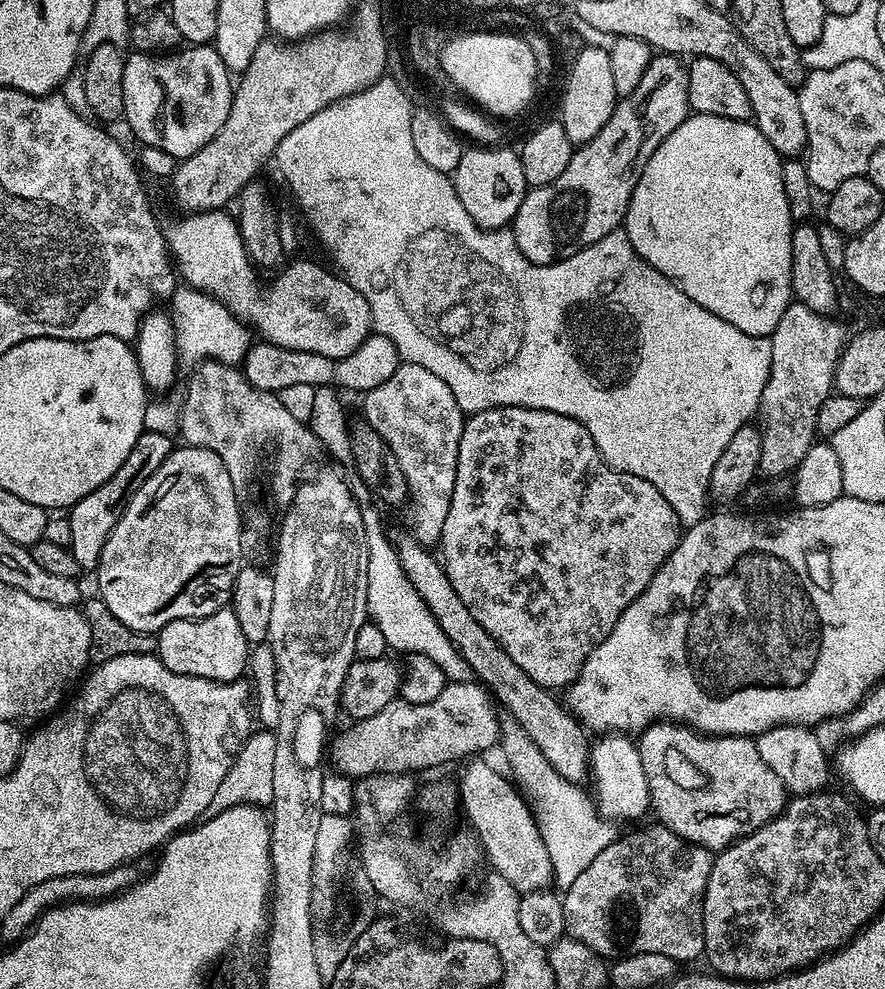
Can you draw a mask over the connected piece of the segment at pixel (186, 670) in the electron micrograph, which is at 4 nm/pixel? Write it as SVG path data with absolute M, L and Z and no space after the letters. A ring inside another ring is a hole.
M225 606L197 620L175 620L167 624L156 636L155 655L174 674L231 684L241 679L249 667L250 645L231 607Z

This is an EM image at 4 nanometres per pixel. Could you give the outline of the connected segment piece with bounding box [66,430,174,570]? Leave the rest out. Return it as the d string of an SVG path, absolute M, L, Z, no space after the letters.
M145 430L138 438L138 442L134 442L134 450L126 454L126 462L122 462L122 466L118 466L118 470L114 470L114 474L106 478L106 482L102 482L102 486L98 486L93 492L86 494L86 498L82 498L67 509L66 519L70 522L68 548L74 554L74 562L78 562L80 569L96 569L102 554L102 546L106 546L106 538L110 538L114 526L118 526L130 498L134 498L134 494L138 494L142 486L146 486L146 478L150 478L150 474L154 474L154 470L158 470L158 466L166 462L173 447L173 437Z

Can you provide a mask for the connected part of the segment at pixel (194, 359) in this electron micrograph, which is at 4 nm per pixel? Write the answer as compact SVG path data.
M178 286L170 297L170 315L176 335L176 354L181 365L197 366L205 360L239 365L250 347L249 325L245 324L224 305L221 300L199 292L197 288Z

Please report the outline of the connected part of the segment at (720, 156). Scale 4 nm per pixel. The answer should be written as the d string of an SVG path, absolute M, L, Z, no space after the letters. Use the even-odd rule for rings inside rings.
M689 115L688 119L682 122L682 126L678 126L678 130L671 132L662 142L662 146L658 146L658 150L650 154L650 162L646 162L638 178L638 186L634 186L634 194L630 198L630 206L624 215L622 227L624 233L630 238L630 246L634 246L636 253L647 264L654 266L654 270L658 270L663 276L674 281L691 300L698 302L698 306L710 310L710 314L718 314L718 318L730 322L730 326L738 326L738 330L746 334L771 337L783 312L789 304L793 303L792 230L794 221L790 214L790 206L786 202L786 190L782 186L782 158L776 153L774 146L766 142L766 138L760 133L755 123L747 120L731 120L721 116Z

